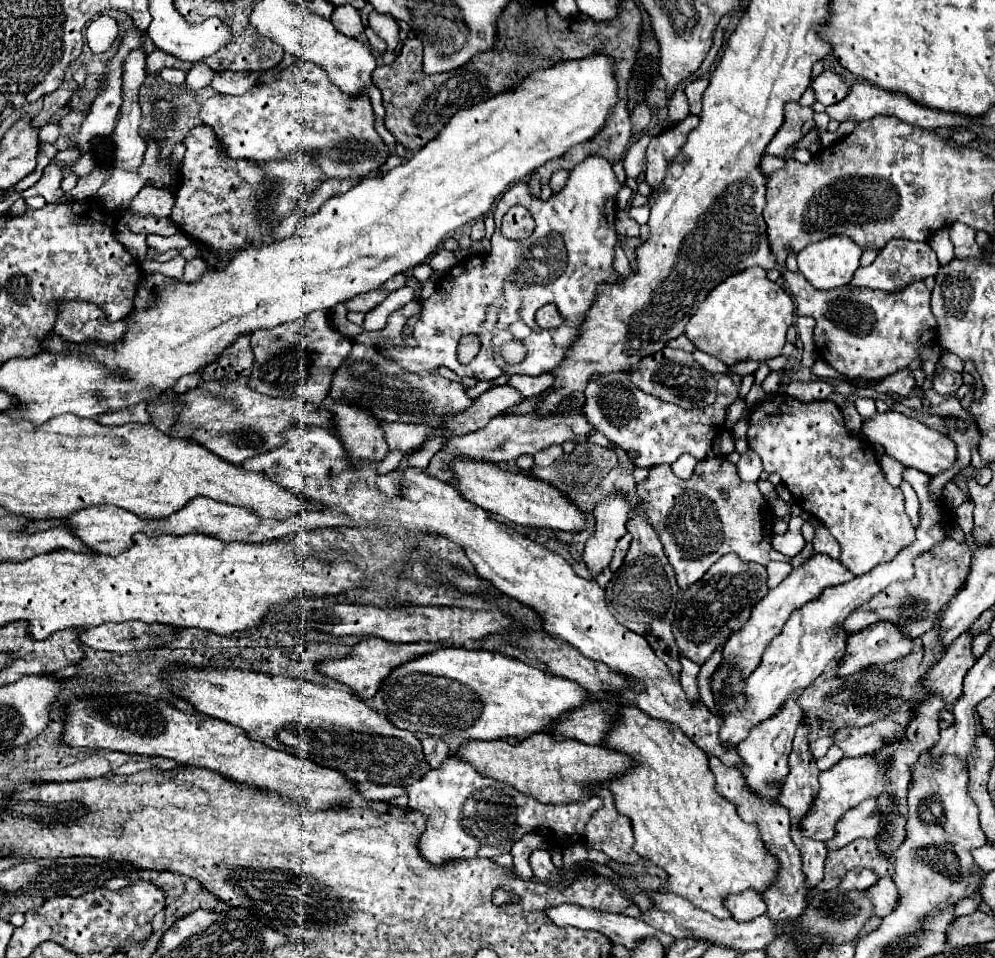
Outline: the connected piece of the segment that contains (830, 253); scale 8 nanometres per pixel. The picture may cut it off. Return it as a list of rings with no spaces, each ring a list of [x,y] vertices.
[[[835,235],[807,245],[799,255],[799,271],[813,287],[837,289],[849,285],[859,267],[861,249],[851,237]]]

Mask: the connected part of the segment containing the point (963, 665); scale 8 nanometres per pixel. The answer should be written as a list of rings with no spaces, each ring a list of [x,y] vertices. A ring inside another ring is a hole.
[[[971,631],[961,633],[949,645],[943,659],[925,675],[925,681],[917,683],[915,695],[905,705],[901,705],[897,713],[891,715],[889,719],[903,721],[903,725],[907,725],[907,717],[911,717],[911,705],[915,705],[915,701],[919,701],[919,697],[923,697],[923,693],[927,691],[935,691],[943,695],[947,703],[957,701],[963,695],[963,677],[971,669],[971,665],[975,665],[973,639],[975,635]]]

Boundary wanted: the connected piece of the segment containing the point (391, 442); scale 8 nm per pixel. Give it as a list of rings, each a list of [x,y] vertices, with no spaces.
[[[381,423],[385,433],[385,441],[389,451],[401,451],[403,455],[411,455],[423,447],[431,437],[441,437],[443,433],[437,429],[427,429],[427,425],[405,425],[405,423]]]

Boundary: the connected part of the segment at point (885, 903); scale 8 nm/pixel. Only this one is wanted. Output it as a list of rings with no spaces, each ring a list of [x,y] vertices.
[[[891,877],[879,879],[879,883],[875,883],[875,887],[867,889],[867,895],[871,897],[871,903],[875,905],[877,917],[885,917],[895,907],[895,901],[897,901],[897,889],[895,889],[895,883],[891,881]]]

